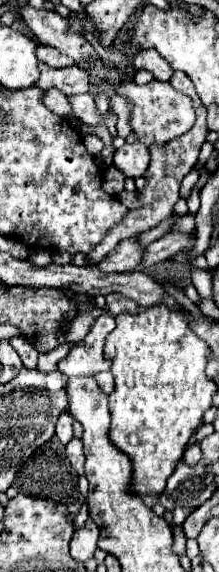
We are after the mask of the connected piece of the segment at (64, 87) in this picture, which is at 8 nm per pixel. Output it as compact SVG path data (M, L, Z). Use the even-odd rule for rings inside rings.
M39 63L39 71L41 71L41 77L35 85L41 87L43 91L53 87L65 95L81 95L89 91L89 75L83 73L77 65L65 67L65 69L53 69L53 67L47 67L45 63Z

